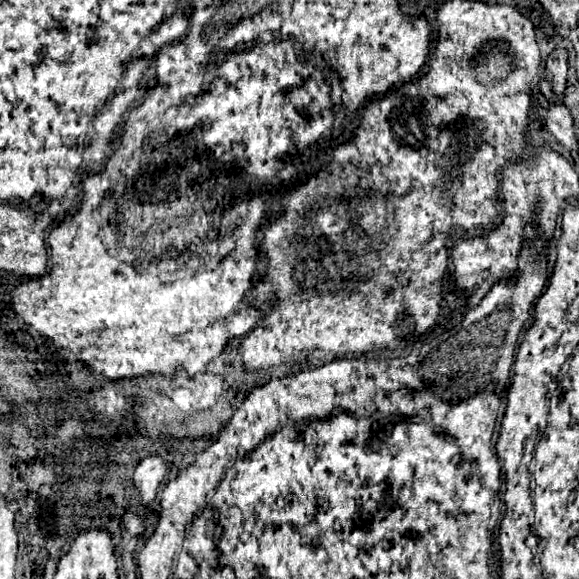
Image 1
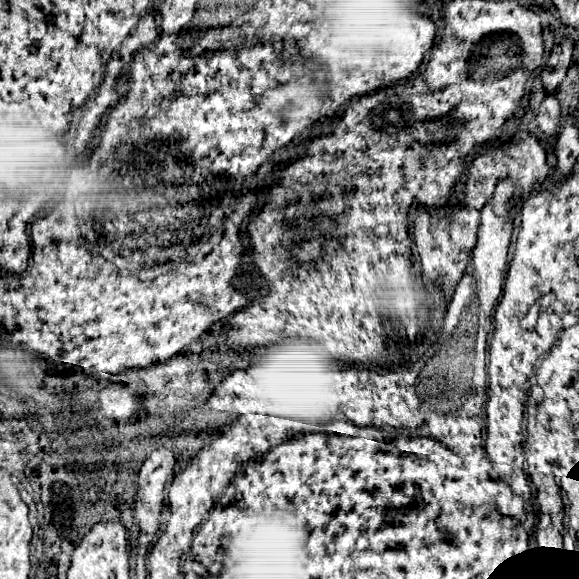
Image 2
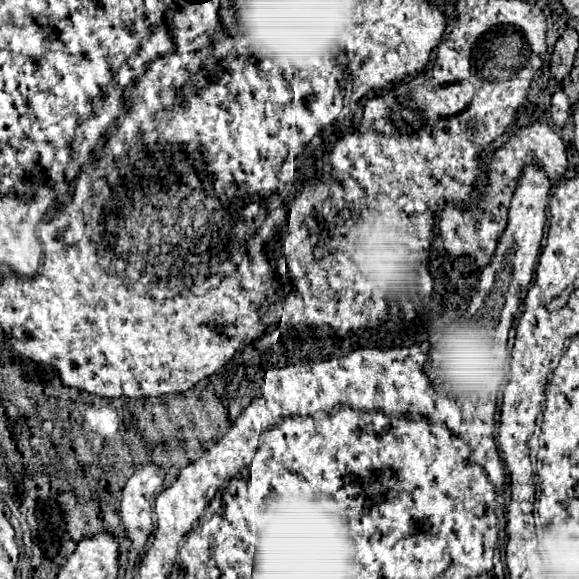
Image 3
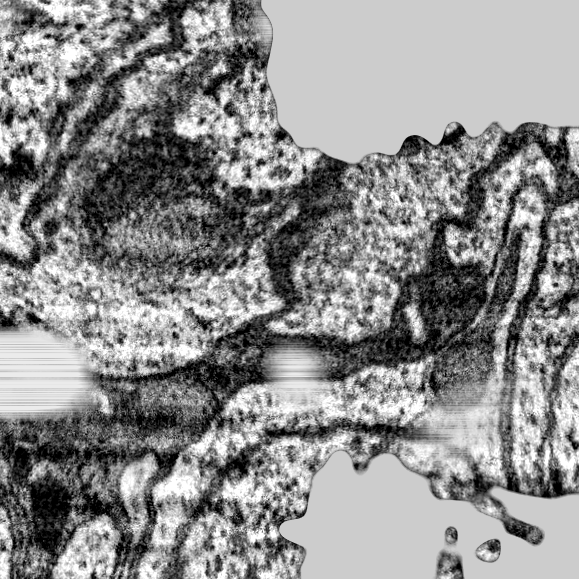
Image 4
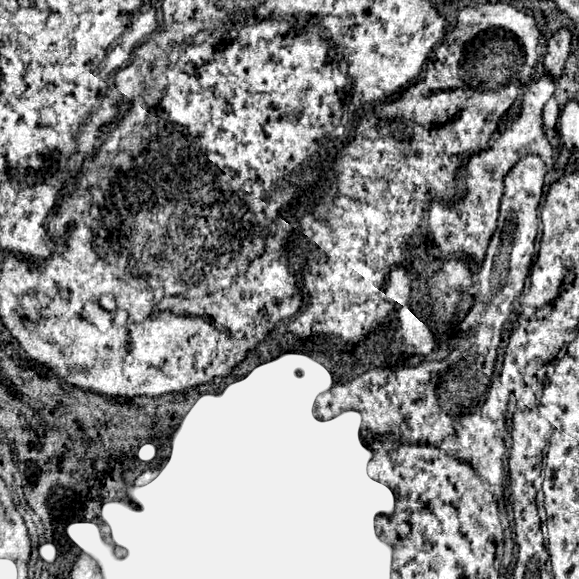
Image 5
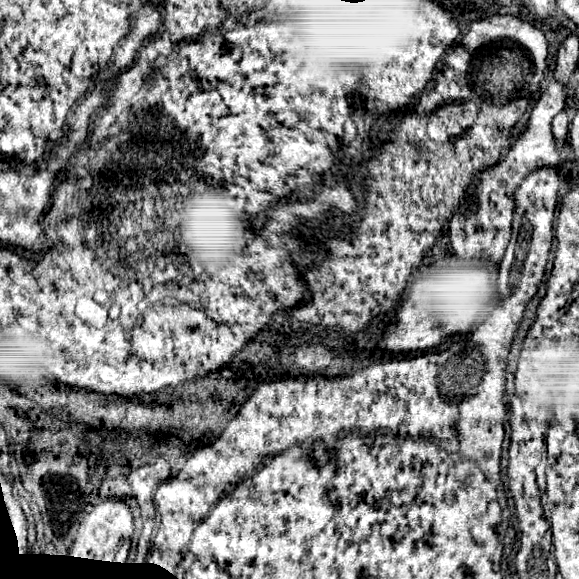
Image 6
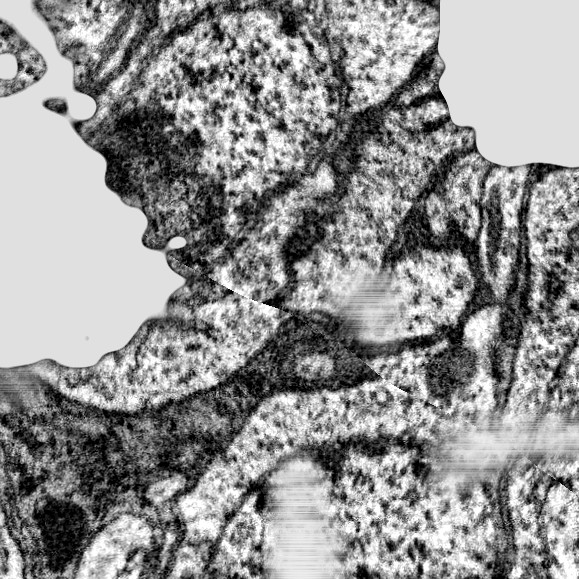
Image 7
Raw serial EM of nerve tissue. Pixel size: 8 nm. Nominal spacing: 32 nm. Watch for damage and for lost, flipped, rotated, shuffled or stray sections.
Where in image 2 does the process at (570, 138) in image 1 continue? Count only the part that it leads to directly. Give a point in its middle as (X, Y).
(550, 112)

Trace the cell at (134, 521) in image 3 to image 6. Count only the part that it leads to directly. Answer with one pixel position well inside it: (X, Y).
(143, 481)

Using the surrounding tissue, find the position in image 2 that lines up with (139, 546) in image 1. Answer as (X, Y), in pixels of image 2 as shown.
(147, 545)

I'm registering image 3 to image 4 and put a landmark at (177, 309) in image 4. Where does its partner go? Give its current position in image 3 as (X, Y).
(191, 321)

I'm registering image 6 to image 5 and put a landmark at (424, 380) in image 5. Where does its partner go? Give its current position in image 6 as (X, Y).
(422, 371)

